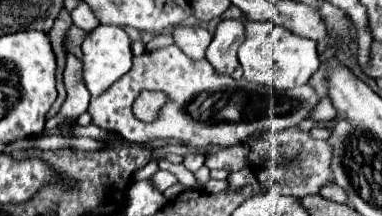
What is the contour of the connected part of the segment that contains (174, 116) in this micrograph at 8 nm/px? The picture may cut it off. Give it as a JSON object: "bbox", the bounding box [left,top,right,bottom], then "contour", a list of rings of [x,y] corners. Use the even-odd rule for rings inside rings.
{"bbox":[88,45,316,147],"contour":[[[170,45],[134,57],[132,69],[112,83],[100,97],[92,99],[88,113],[92,115],[94,125],[132,143],[172,137],[184,141],[188,147],[202,147],[208,143],[236,145],[258,131],[284,131],[306,119],[316,103],[316,93],[308,85],[276,91],[266,89],[264,85],[250,85],[244,79],[218,77],[206,59],[194,61],[186,57],[178,45]],[[142,89],[160,89],[170,95],[170,101],[154,123],[140,123],[132,115],[132,103]]]}

